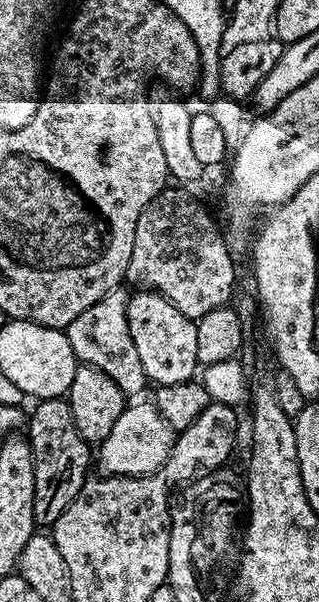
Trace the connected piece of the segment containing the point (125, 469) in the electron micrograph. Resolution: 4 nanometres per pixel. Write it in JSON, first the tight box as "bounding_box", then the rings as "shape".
{"bounding_box":[97,401,176,475],"shape":[[[154,401],[139,402],[136,406],[128,405],[117,416],[113,432],[102,442],[97,450],[97,462],[104,466],[108,475],[153,474],[164,469],[167,457],[175,446],[176,431],[164,420]]]}

